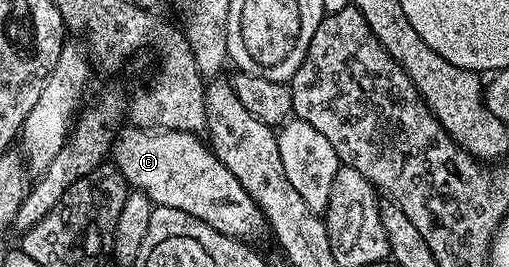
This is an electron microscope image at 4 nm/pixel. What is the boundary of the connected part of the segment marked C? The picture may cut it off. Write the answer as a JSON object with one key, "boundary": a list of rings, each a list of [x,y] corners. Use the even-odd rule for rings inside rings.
{"boundary":[[[135,126],[117,135],[110,153],[111,163],[137,192],[144,192],[153,205],[182,210],[218,230],[224,236],[247,241],[265,231],[266,221],[260,207],[246,194],[246,190],[222,166],[222,162],[192,132],[145,130]]]}

